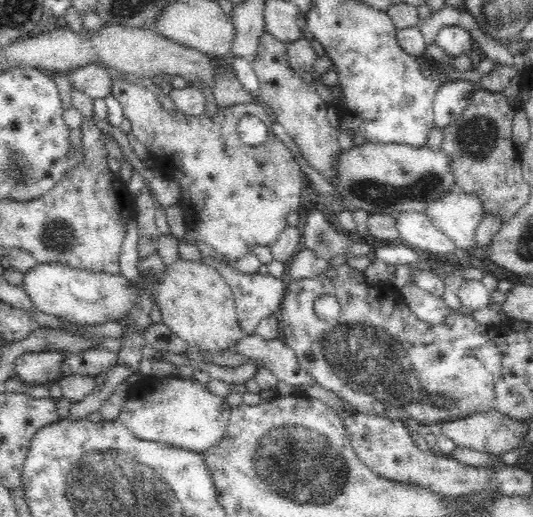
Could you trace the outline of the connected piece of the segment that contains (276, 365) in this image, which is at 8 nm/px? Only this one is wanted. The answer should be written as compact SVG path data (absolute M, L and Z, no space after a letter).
M255 333L245 336L235 346L235 352L240 352L245 358L259 359L264 363L264 370L271 371L278 380L285 381L296 390L301 385L318 384L308 370L300 365L296 353L285 345L281 337L269 341Z

